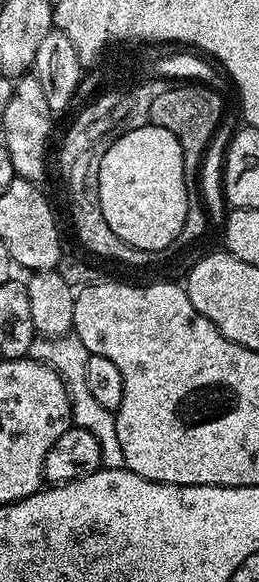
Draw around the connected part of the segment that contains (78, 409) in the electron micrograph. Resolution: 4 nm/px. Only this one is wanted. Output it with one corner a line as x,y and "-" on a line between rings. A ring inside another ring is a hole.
73,332
65,338
43,338
36,336
30,345
29,357
35,358
37,362
43,362
53,368
64,380
66,391
70,397
70,417
73,425
80,428
88,428
92,436
96,436
100,444
100,460
107,470
120,470
126,465
124,452
120,448
120,440
116,437
115,411
103,408
102,405
90,393
86,382
88,365
88,348
76,337

